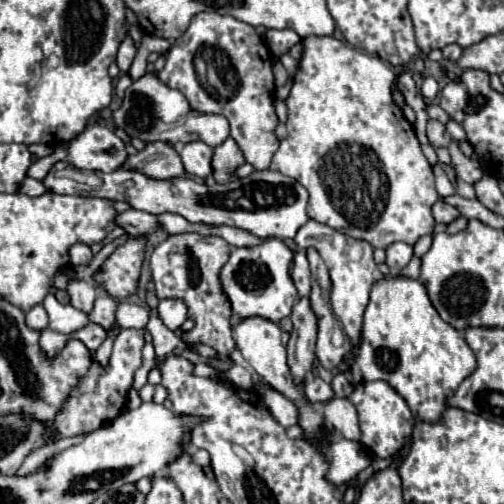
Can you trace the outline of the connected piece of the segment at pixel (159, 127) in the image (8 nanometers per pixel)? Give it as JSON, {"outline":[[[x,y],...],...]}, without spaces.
{"outline":[[[146,72],[142,78],[134,80],[126,90],[124,90],[124,98],[122,104],[112,112],[112,124],[114,128],[124,130],[130,138],[140,138],[142,142],[168,142],[168,144],[176,144],[176,142],[206,142],[208,146],[218,146],[222,144],[228,136],[228,122],[224,116],[220,114],[204,114],[198,112],[190,106],[190,102],[186,100],[186,96],[176,90],[176,88],[168,88],[156,72]]]}

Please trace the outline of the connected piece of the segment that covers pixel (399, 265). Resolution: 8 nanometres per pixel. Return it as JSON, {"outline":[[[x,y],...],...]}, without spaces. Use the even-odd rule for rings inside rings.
{"outline":[[[394,242],[386,248],[386,264],[392,272],[400,272],[412,258],[412,246],[404,242]]]}

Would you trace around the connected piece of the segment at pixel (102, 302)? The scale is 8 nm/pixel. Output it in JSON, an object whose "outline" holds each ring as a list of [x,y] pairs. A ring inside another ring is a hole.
{"outline":[[[110,296],[98,298],[94,304],[94,310],[90,312],[90,322],[96,322],[104,326],[106,330],[112,330],[114,328],[114,306],[116,302]]]}

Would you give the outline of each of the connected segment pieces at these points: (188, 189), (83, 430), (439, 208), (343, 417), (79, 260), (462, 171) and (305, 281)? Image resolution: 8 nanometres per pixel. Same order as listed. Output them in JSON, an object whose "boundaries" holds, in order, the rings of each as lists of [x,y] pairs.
{"boundaries":[[[[54,164],[42,182],[46,190],[56,194],[80,194],[80,196],[98,196],[98,198],[110,198],[110,200],[126,200],[132,208],[144,210],[150,214],[172,212],[172,214],[184,216],[188,222],[236,226],[260,238],[268,238],[268,236],[280,238],[280,240],[294,238],[298,228],[310,220],[306,214],[308,190],[294,178],[272,170],[256,170],[246,178],[238,178],[234,182],[214,184],[214,186],[198,184],[186,176],[172,178],[172,180],[156,180],[142,172],[126,170],[126,168],[120,168],[110,174],[94,172],[94,176],[100,178],[100,184],[96,188],[76,182],[68,176],[58,176],[58,164]]],[[[120,330],[114,338],[114,348],[110,356],[110,364],[102,372],[94,372],[94,364],[88,370],[88,374],[82,378],[80,386],[70,394],[66,400],[64,410],[58,414],[54,428],[56,438],[68,438],[76,434],[88,434],[96,430],[98,426],[104,426],[112,422],[122,410],[126,410],[126,390],[132,386],[134,372],[142,364],[142,346],[144,346],[144,330]]],[[[440,200],[434,204],[432,210],[434,210],[434,220],[440,222],[440,224],[450,224],[452,220],[456,220],[456,218],[462,216],[462,214],[458,214],[458,210],[454,210],[454,206],[446,206]]],[[[332,398],[324,404],[324,418],[326,422],[346,440],[360,440],[358,428],[358,414],[354,404],[348,398]]],[[[74,244],[74,246],[70,248],[70,262],[72,262],[74,266],[88,264],[92,258],[94,258],[94,254],[92,254],[90,246],[86,246],[86,244]]],[[[456,142],[450,144],[450,156],[452,156],[452,166],[456,168],[458,178],[462,178],[464,182],[476,184],[484,176],[484,170],[482,170],[480,162],[472,160],[472,158],[464,158],[464,154],[460,152]]],[[[296,252],[294,266],[292,266],[290,276],[294,280],[294,286],[298,290],[298,296],[300,298],[308,296],[310,294],[310,268],[308,268],[308,260],[306,260],[306,254],[304,252]]]]}

